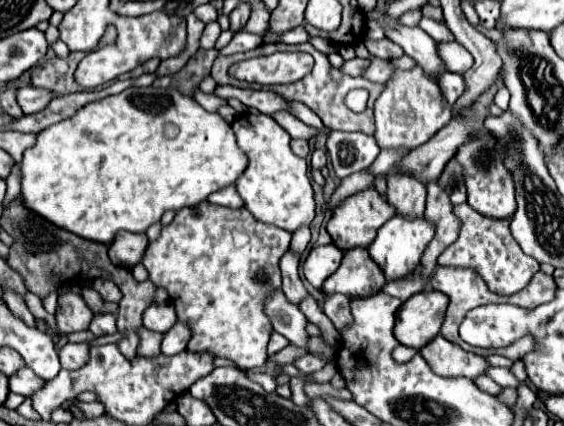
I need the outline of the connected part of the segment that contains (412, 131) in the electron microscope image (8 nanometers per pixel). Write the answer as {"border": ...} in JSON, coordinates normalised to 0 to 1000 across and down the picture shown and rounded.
{"border":[[[734,157],[730,167],[706,162],[699,171],[663,242],[663,270],[663,322],[674,350],[734,350],[762,331],[787,298],[787,289],[801,279],[801,256],[787,237],[777,200],[748,167],[748,157]]]}

